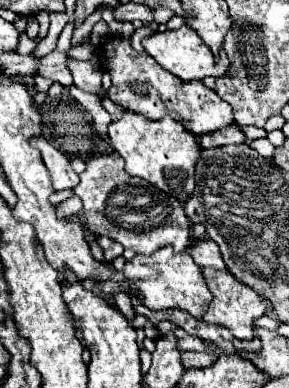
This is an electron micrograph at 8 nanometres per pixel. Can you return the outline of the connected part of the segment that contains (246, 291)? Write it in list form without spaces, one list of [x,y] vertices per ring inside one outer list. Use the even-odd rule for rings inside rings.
[[[204,267],[202,273],[204,273],[206,285],[214,297],[212,305],[210,305],[208,313],[202,317],[202,321],[228,327],[236,339],[252,339],[252,321],[256,317],[262,317],[270,309],[270,305],[256,291],[252,291],[250,287],[246,287],[244,283],[234,279],[234,275],[230,275],[226,269],[218,271],[212,267]]]

